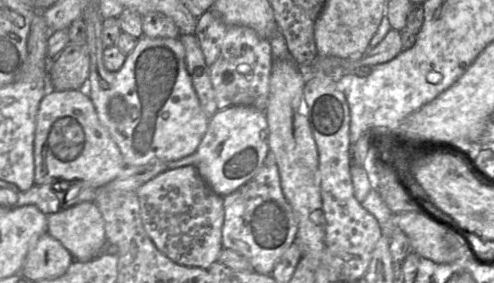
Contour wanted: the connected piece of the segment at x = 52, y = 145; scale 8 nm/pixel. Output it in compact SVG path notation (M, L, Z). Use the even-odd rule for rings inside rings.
M49 89L42 98L36 115L33 157L37 185L63 180L103 187L126 167L119 147L99 121L89 95L80 90Z

